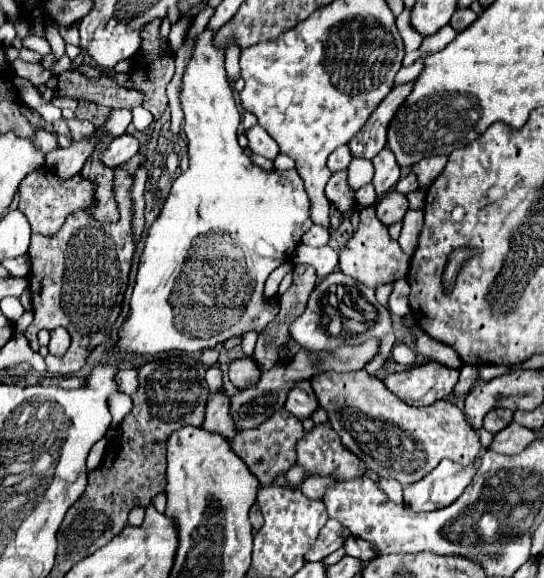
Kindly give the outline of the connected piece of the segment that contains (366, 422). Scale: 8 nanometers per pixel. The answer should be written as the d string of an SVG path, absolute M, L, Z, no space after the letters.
M358 370L352 374L332 374L332 372L318 374L316 378L312 378L310 384L316 392L320 406L328 412L328 420L336 430L336 434L340 436L342 446L352 454L356 454L366 464L366 468L376 472L380 478L394 478L402 486L408 486L424 478L430 470L434 470L442 458L448 458L460 466L468 466L468 462L480 458L482 446L478 434L468 426L462 410L450 400L440 400L424 408L412 408L400 402L384 386L382 380L370 376L366 370Z

